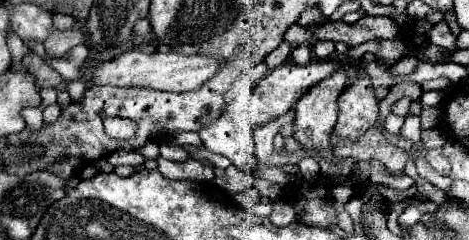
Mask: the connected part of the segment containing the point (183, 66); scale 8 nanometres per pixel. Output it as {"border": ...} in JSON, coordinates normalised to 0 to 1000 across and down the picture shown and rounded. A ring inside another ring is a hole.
{"border":[[[269,213],[256,238],[222,263],[200,296],[200,346],[209,354],[243,354],[243,363],[311,363],[311,371],[337,371],[337,379],[418,379],[431,363],[443,329],[452,329],[465,304],[465,246],[448,246],[443,229],[388,229],[388,221],[307,221],[307,213]]]}

